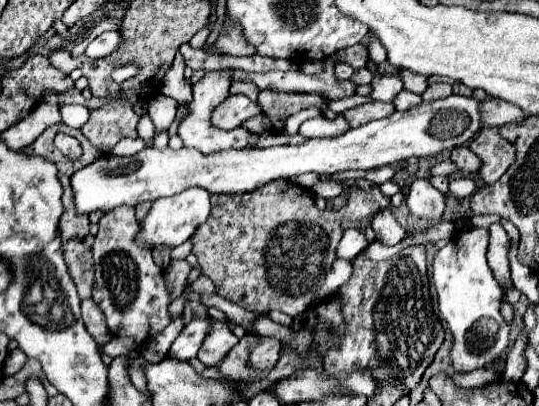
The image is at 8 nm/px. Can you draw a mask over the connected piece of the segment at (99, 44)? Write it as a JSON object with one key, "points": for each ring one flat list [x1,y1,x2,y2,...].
{"points":[[114,30,114,32,104,32,100,36,96,36,88,48,86,48,86,56,88,58,104,58,108,54,112,54,116,48,119,48,121,42,120,32]]}

